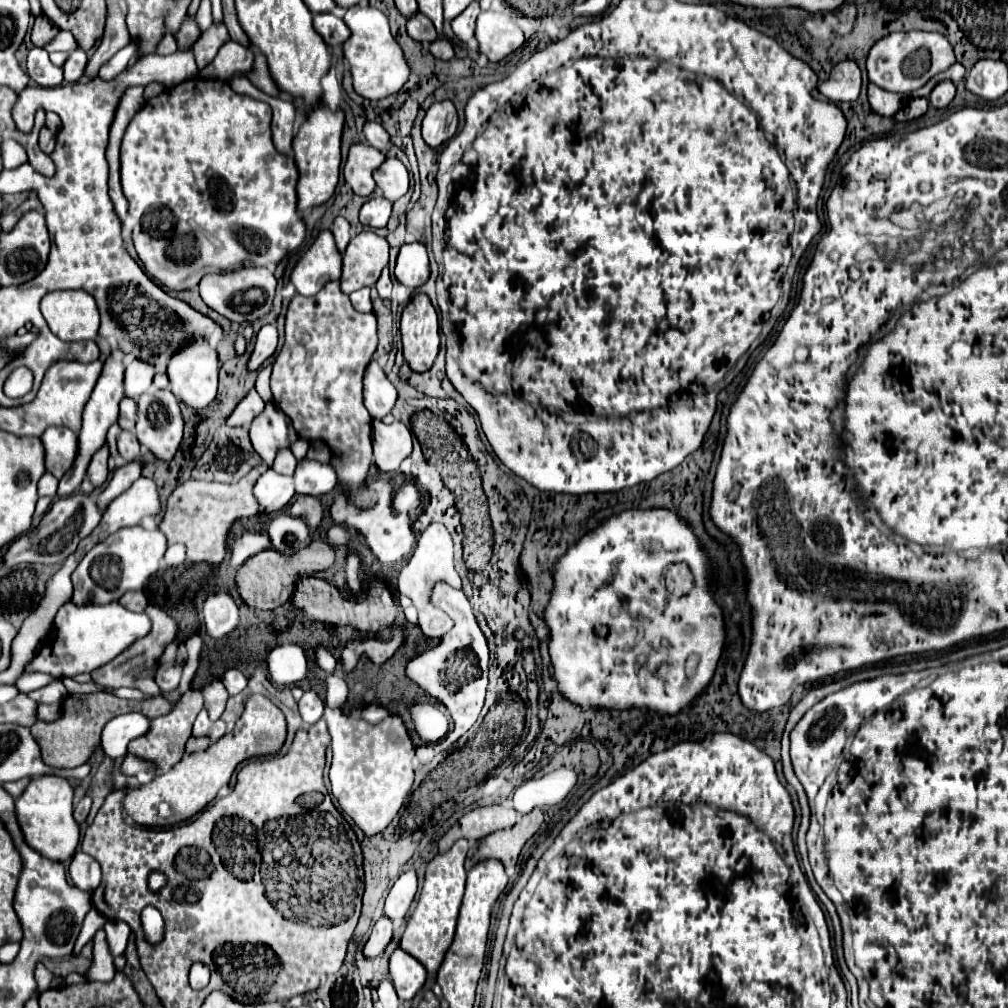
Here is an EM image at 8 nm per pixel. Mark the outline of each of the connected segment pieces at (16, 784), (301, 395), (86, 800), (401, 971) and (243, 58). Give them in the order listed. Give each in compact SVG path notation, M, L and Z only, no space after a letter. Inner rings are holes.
M25 777L25 779L19 779L19 781L13 781L8 783L3 783L3 787L9 793L9 795L13 795L15 799L21 795L21 791L25 789L25 785L27 785L27 781L31 781L29 777Z
M339 281L327 283L327 287L323 287L323 291L319 291L317 295L313 297L295 295L295 299L289 303L287 317L285 317L285 343L273 363L273 373L271 373L271 391L273 391L275 405L291 419L301 439L307 441L321 439L327 443L327 447L331 449L329 465L335 469L339 485L345 487L349 501L363 509L375 505L375 499L371 499L367 489L363 489L373 463L371 461L371 415L363 405L363 373L371 363L375 349L377 349L375 315L355 311L351 307L349 297L339 291ZM299 345L305 349L307 355L303 363L293 365L291 353Z
M85 795L79 803L77 803L77 807L75 807L75 819L81 823L81 821L85 821L85 817L89 815L90 809L92 806L92 799L89 795Z
M395 949L391 959L389 959L389 973L391 973L391 981L395 985L395 991L399 995L399 999L407 1001L413 999L415 993L423 987L427 971L425 967L411 957L407 951L403 949Z
M233 39L223 45L215 59L200 71L202 78L229 79L235 71L249 71L253 67L253 51Z

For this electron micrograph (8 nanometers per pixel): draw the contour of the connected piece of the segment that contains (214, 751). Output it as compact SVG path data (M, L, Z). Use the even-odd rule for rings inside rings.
M251 695L245 705L243 715L239 717L239 721L231 733L227 733L219 741L211 743L205 751L195 751L191 755L183 755L183 759L177 765L173 765L165 773L159 773L147 785L127 791L127 795L123 799L125 813L137 825L143 825L143 827L161 827L161 825L175 825L175 823L187 821L193 815L197 815L207 803L211 803L215 799L217 791L229 783L235 767L241 761L255 757L255 755L275 753L283 745L285 735L287 735L287 723L285 723L281 709L263 695ZM163 801L167 801L173 809L173 815L167 819L157 815L157 807Z

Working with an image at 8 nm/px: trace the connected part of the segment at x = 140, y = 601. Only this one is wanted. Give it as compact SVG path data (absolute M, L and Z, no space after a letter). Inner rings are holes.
M127 591L127 593L119 599L119 603L121 603L125 609L129 609L129 611L141 613L141 611L145 611L145 607L147 607L147 597L145 597L143 591Z

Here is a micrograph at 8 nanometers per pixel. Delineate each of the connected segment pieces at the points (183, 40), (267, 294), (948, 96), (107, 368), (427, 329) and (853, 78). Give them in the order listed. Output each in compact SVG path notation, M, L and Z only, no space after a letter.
M185 19L183 21L183 27L181 27L181 33L179 35L175 35L177 37L177 43L179 43L179 49L181 51L187 51L195 41L197 41L197 37L199 37L199 29L197 29L197 25L195 25L195 19Z
M241 267L235 271L221 271L221 273L207 273L201 283L199 291L203 301L215 309L219 315L231 321L255 321L261 315L269 313L273 295L275 295L275 277L265 267Z
M941 81L929 95L929 103L937 109L943 109L951 103L951 99L955 97L955 83L953 81Z
M113 347L111 349L111 355L109 359L103 363L103 371L99 375L99 381L91 393L91 399L87 401L85 405L85 411L83 411L83 427L79 431L79 459L75 459L75 467L71 467L71 471L67 471L67 475L59 481L59 489L57 489L57 497L65 497L65 495L71 495L79 489L83 477L85 477L85 471L87 471L87 463L91 461L91 455L95 453L95 447L103 445L105 443L105 437L107 437L107 429L117 421L117 415L119 415L119 401L123 399L123 351Z
M417 293L401 315L403 355L407 365L417 371L429 371L439 353L439 317L429 297Z
M841 61L833 67L827 81L819 85L819 91L831 101L855 101L862 87L861 69L855 61Z

